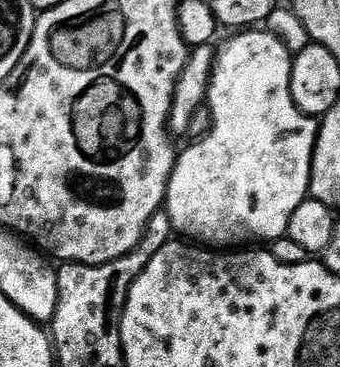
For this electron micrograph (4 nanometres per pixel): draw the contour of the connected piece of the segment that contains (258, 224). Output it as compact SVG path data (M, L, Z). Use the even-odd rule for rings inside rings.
M245 28L234 34L237 35L230 42L223 43L217 50L217 63L209 85L207 110L213 113L213 127L198 142L191 143L185 151L182 149L178 153L177 162L173 165L173 175L169 181L169 192L165 195L164 209L168 213L174 231L182 239L204 244L209 248L241 248L246 244L272 244L278 238L286 237L295 208L299 208L299 204L303 204L303 200L310 197L309 185L313 179L313 159L317 153L318 119L301 111L291 96L291 74L294 60L291 50L289 54L284 40L268 34L265 28Z

